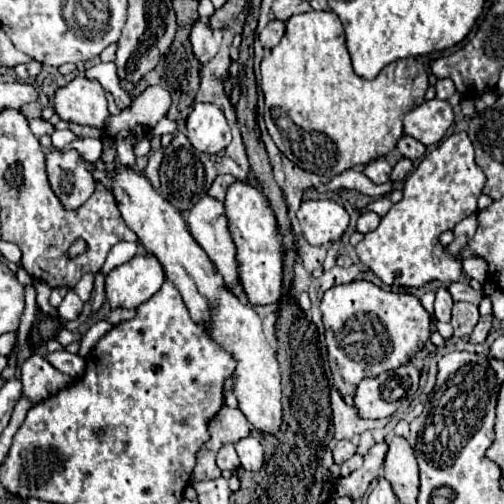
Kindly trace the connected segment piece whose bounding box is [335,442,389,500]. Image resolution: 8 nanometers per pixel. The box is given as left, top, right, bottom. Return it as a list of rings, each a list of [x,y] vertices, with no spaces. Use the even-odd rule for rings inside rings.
[[[377,442],[375,446],[369,448],[365,454],[365,462],[361,468],[351,472],[347,478],[339,478],[335,482],[335,490],[339,496],[351,496],[353,500],[361,498],[369,484],[379,476],[379,470],[383,468],[383,460],[387,456],[387,442]]]

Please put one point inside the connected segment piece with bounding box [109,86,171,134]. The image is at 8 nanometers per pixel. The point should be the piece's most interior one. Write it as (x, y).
(153, 104)

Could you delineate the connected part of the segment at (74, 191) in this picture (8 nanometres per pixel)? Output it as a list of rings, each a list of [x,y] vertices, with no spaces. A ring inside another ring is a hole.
[[[51,146],[47,152],[47,174],[49,174],[49,182],[51,182],[53,192],[57,194],[57,198],[61,200],[61,204],[67,210],[79,208],[93,194],[95,180],[87,168],[87,162],[79,156],[77,150],[59,150],[59,148]]]

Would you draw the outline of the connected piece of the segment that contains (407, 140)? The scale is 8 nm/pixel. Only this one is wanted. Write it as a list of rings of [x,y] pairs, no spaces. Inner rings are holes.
[[[403,136],[403,138],[399,140],[397,148],[399,148],[399,152],[401,152],[405,158],[409,158],[409,160],[419,160],[419,158],[425,154],[425,150],[427,150],[419,140],[415,140],[415,138],[411,138],[411,136]]]

